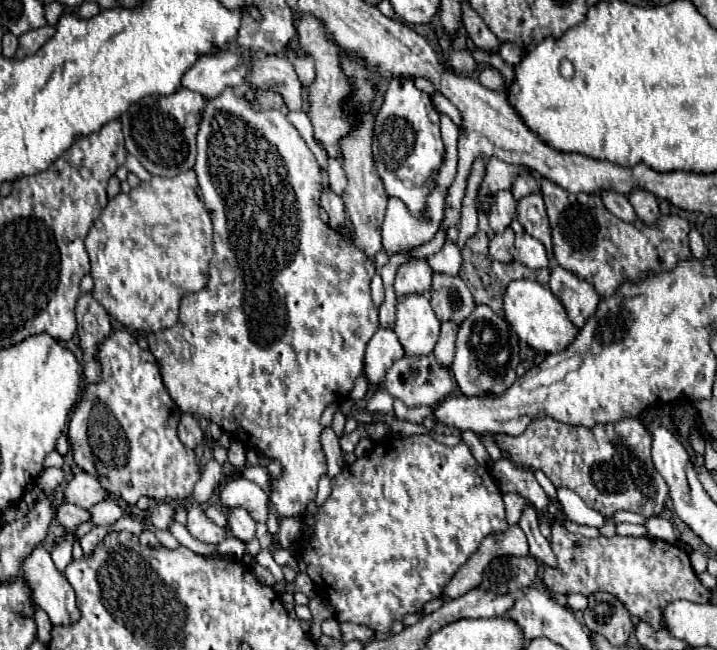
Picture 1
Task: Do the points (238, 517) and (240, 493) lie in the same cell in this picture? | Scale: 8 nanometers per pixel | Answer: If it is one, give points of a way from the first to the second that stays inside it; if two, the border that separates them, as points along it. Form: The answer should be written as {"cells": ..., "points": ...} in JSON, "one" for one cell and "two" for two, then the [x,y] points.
{"cells":"two","points":[[226,511],[231,510],[231,508],[245,508],[249,512],[249,516],[256,523]]}

